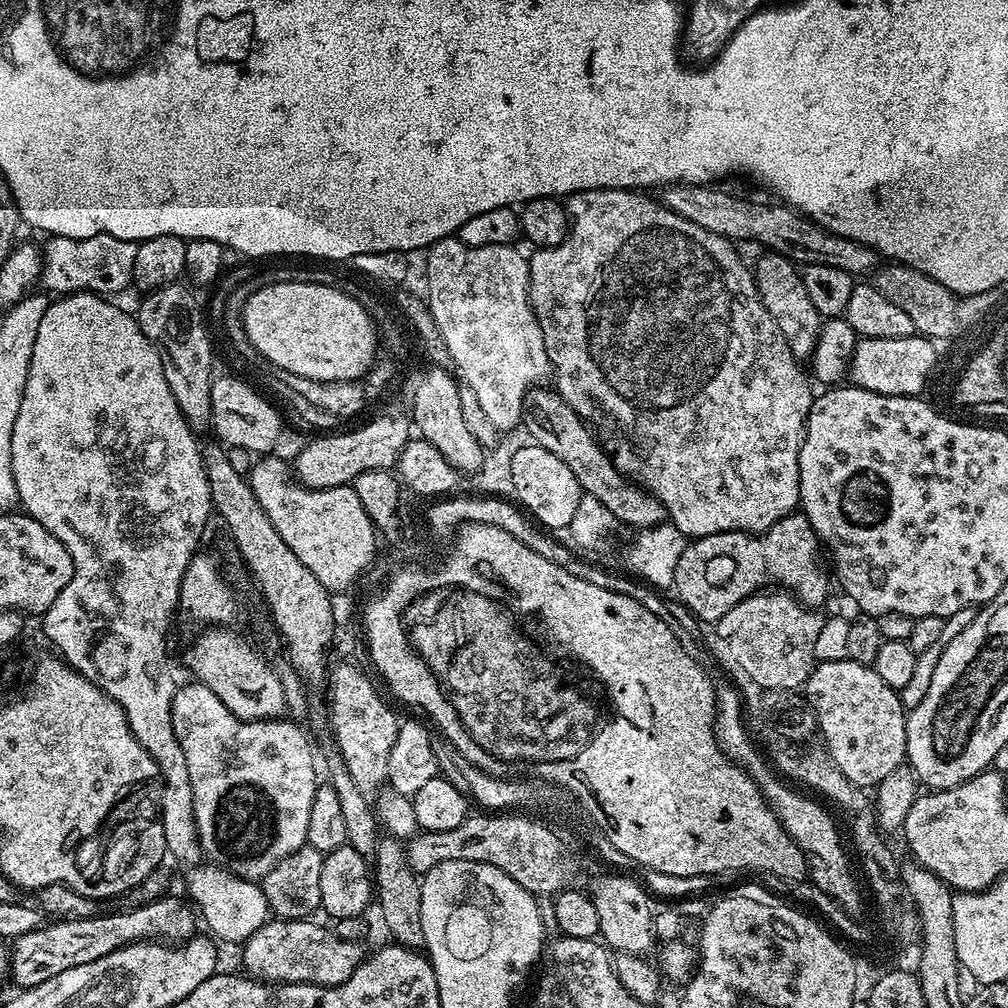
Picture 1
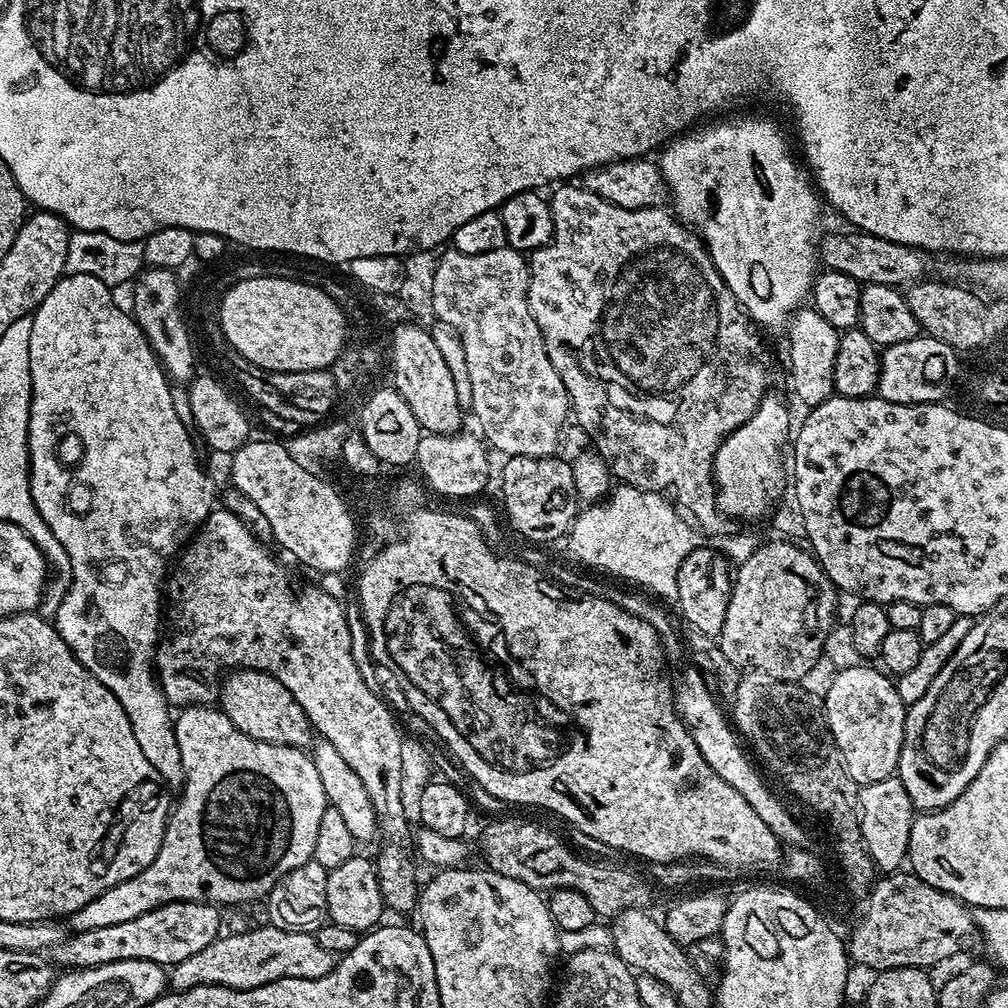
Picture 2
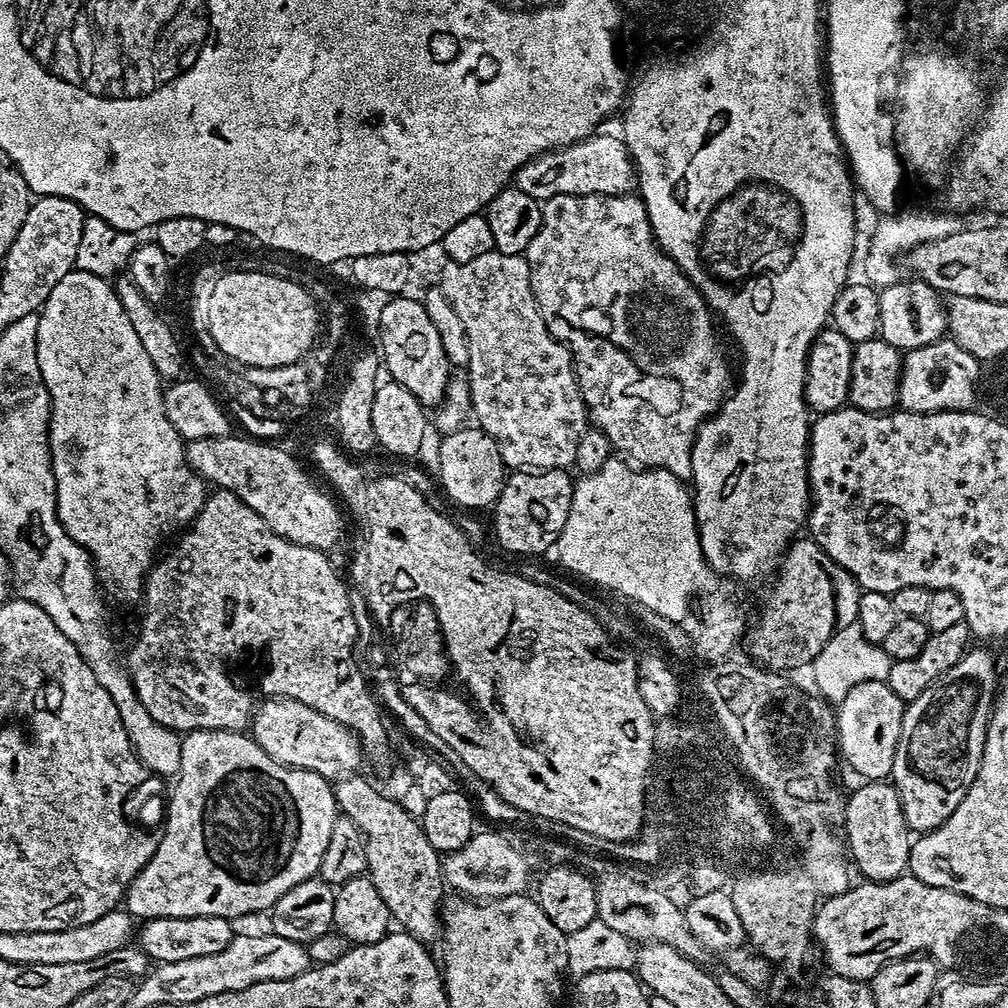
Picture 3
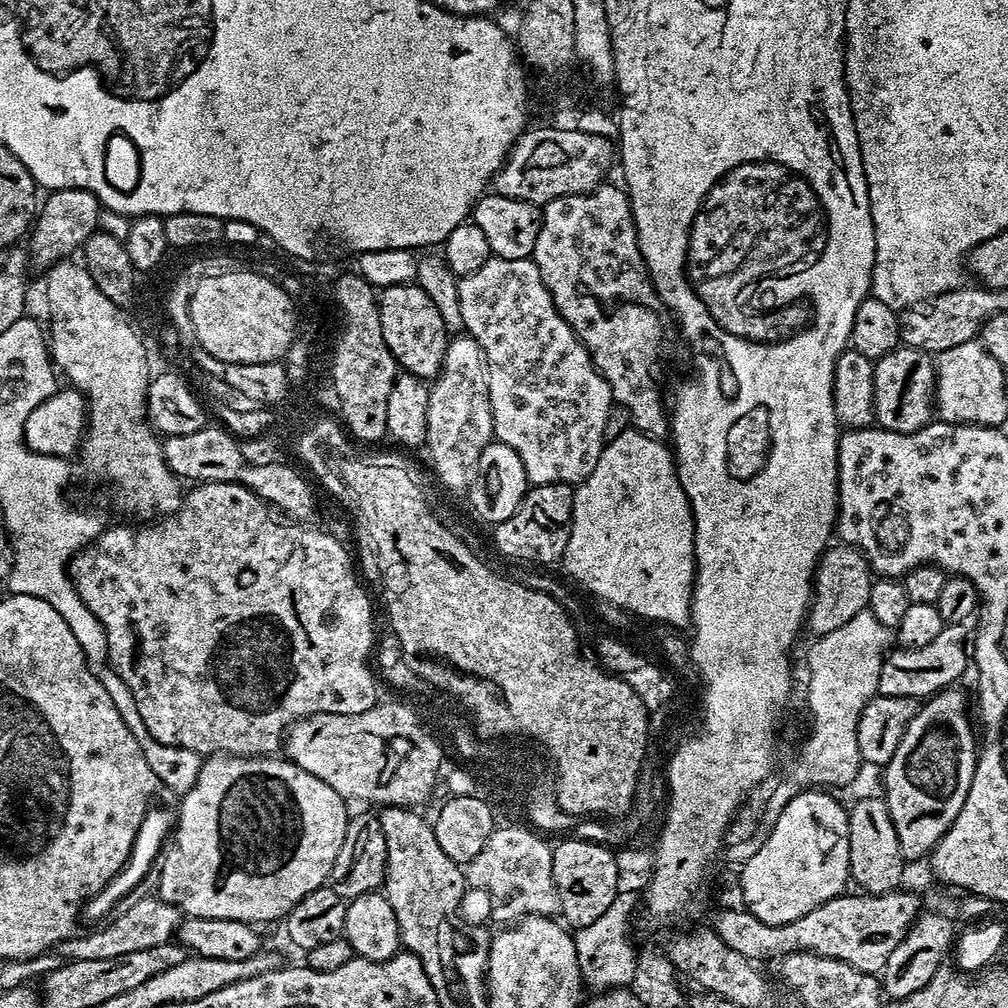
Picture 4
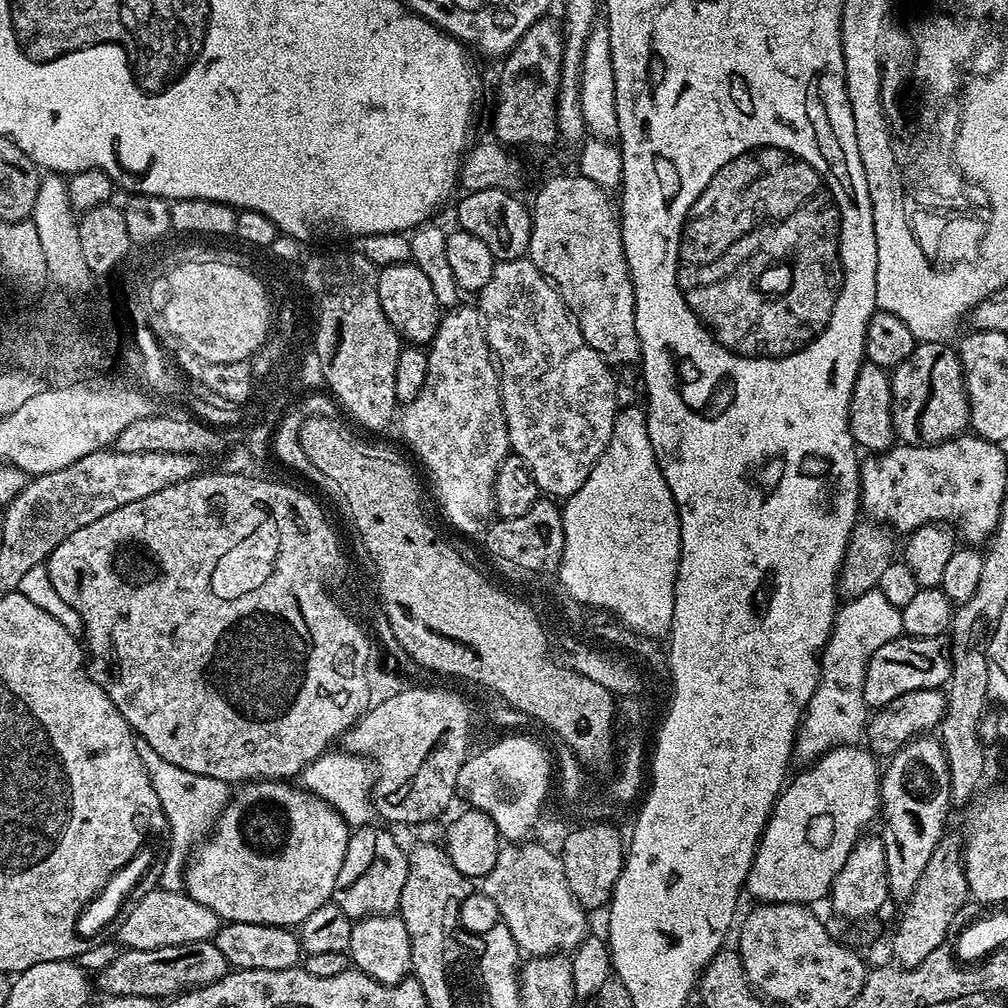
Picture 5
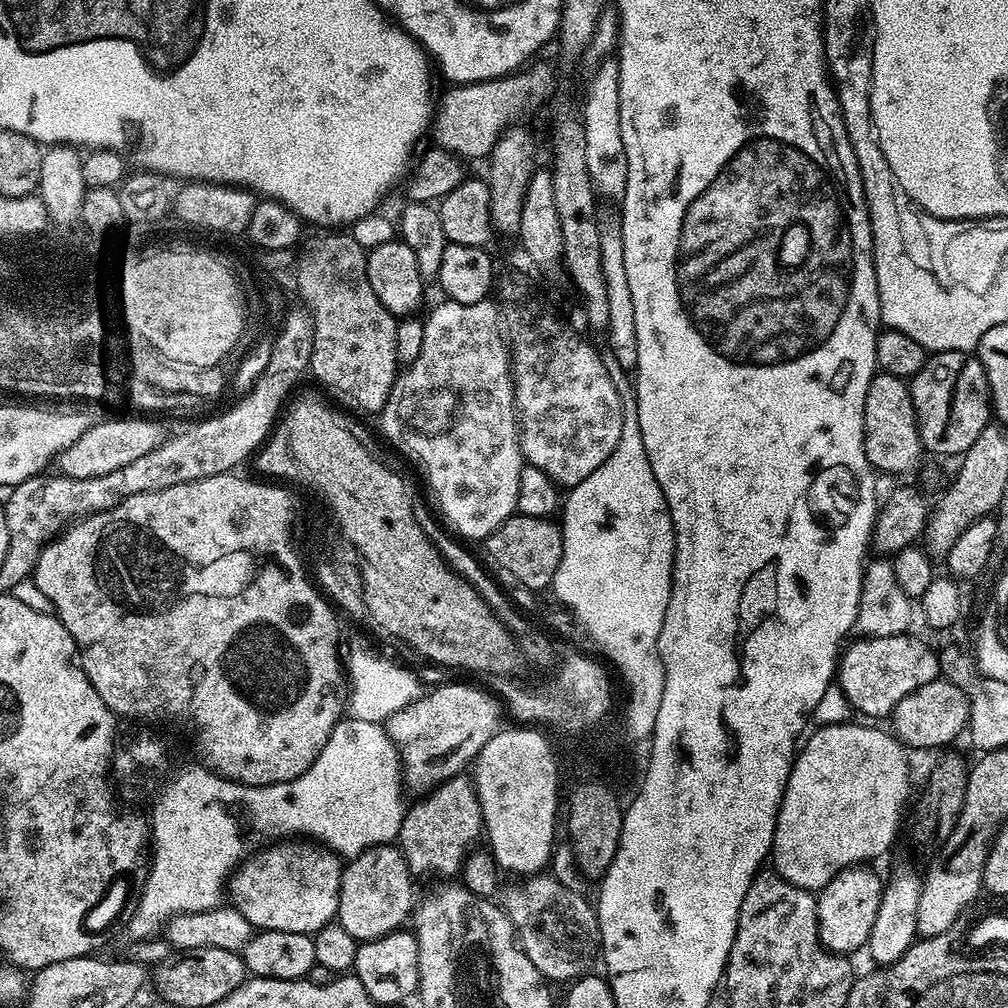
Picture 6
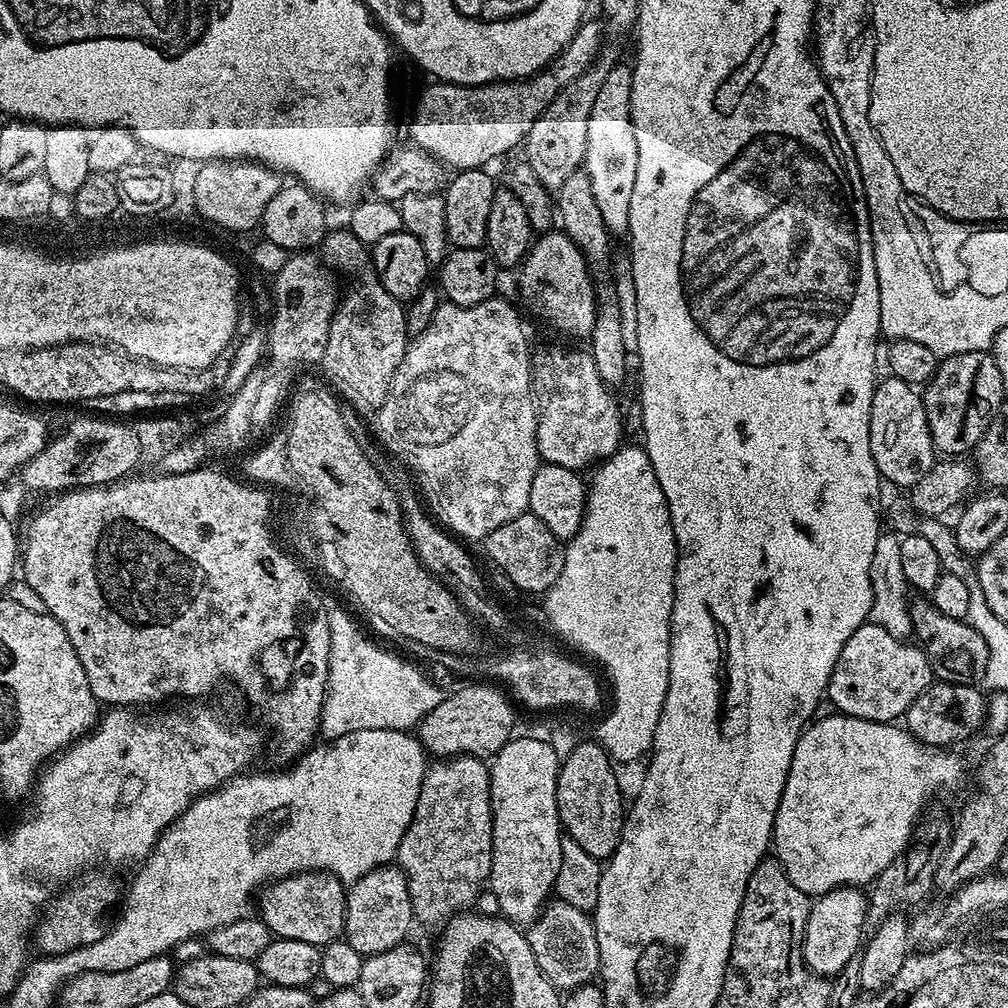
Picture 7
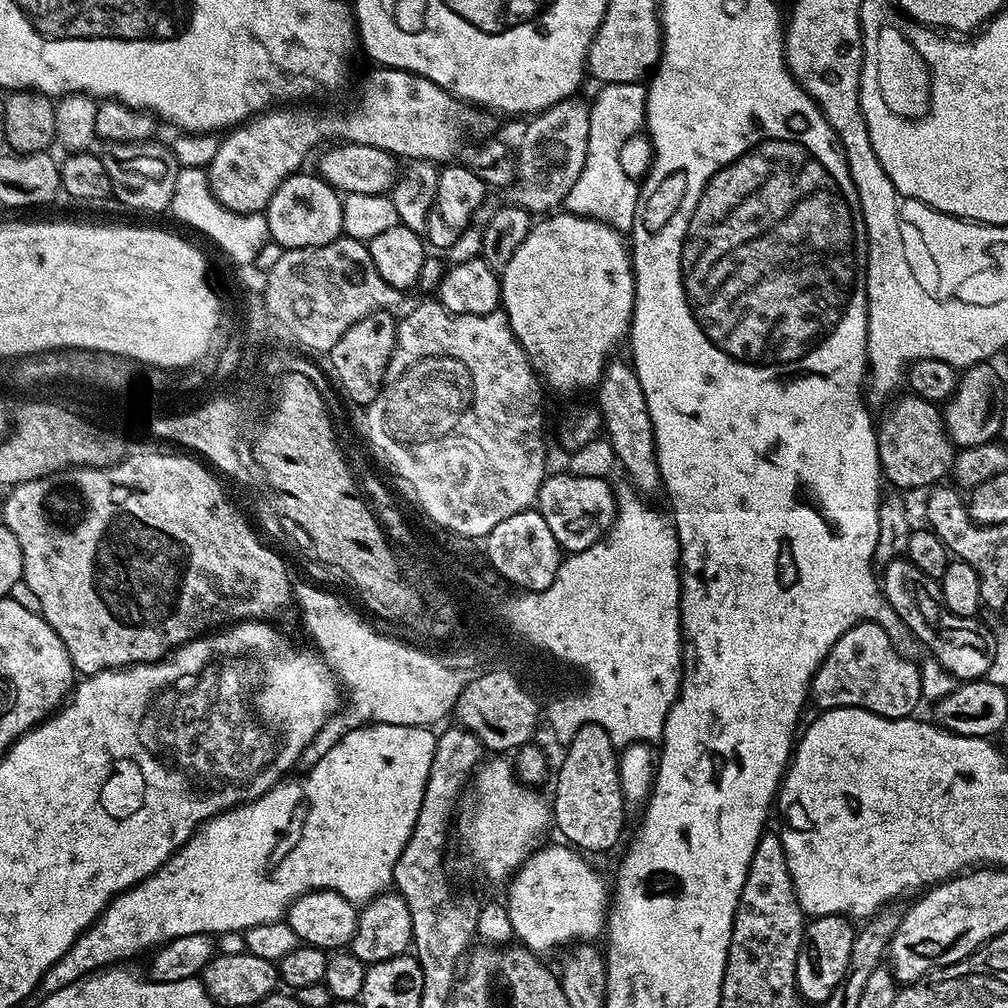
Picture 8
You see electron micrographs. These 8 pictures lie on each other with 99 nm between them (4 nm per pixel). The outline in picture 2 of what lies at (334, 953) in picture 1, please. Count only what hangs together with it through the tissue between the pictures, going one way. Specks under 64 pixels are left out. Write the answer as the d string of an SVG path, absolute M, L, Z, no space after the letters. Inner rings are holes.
M252 928L249 932L221 935L206 950L198 950L186 962L171 965L166 980L171 991L185 992L194 986L217 984L227 988L257 988L282 978L322 978L330 974L337 957L324 950L308 930Z

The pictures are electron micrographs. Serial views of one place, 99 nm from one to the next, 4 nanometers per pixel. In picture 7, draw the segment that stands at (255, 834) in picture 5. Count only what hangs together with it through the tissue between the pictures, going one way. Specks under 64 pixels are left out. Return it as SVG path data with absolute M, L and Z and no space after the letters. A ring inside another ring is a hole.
M295 872L292 876L281 876L279 880L271 881L259 893L258 915L267 922L273 937L298 938L302 942L323 946L331 940L341 939L344 931L345 895L345 881L331 872Z

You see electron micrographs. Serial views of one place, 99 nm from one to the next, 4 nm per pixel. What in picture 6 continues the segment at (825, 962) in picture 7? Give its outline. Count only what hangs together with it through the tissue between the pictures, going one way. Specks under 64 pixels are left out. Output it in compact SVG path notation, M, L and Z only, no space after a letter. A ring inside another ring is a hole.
M853 866L843 868L826 887L819 889L816 896L816 913L820 923L820 940L830 952L853 954L865 947L870 938L870 930L874 930L874 917L878 915L878 906L882 902L884 880L876 872L871 872L868 866Z

